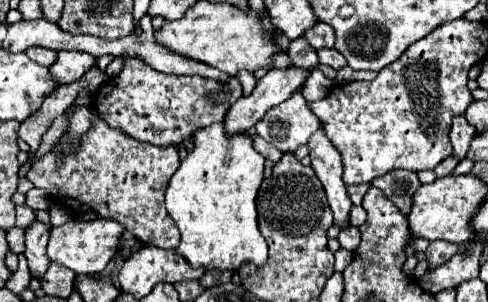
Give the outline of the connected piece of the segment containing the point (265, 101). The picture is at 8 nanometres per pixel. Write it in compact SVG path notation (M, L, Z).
M300 67L290 69L270 69L254 87L254 91L248 97L240 97L226 113L224 117L224 129L226 133L248 133L262 117L264 113L286 101L294 91L302 87L310 71Z

